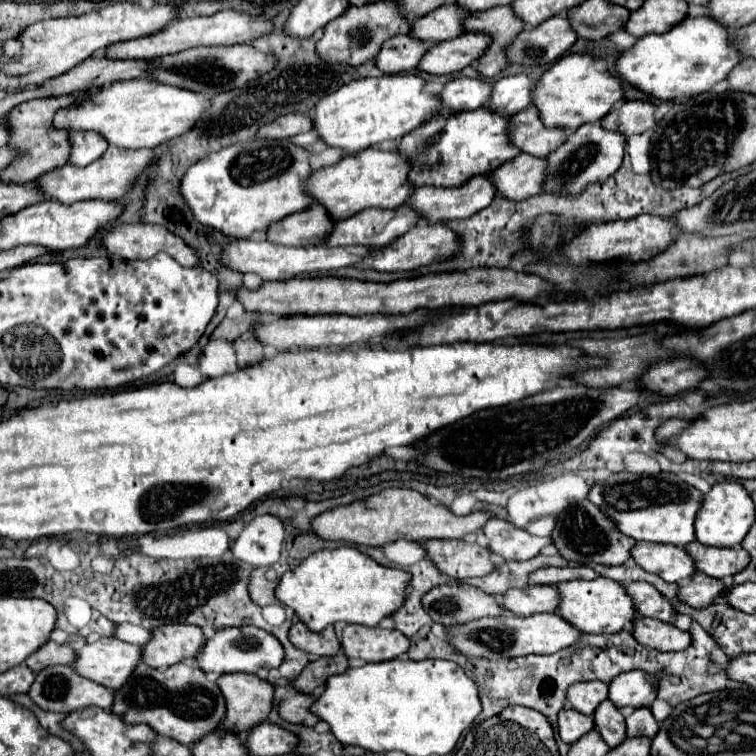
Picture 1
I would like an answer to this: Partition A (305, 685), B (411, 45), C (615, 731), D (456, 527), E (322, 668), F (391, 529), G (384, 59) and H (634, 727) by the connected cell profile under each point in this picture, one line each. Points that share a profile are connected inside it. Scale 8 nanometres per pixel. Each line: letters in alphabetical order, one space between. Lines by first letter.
A E
B G
C
D F
H

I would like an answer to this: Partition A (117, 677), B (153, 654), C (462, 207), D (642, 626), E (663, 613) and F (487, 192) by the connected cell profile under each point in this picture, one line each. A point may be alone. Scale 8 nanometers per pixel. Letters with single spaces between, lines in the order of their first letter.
A
B
C F
D
E

